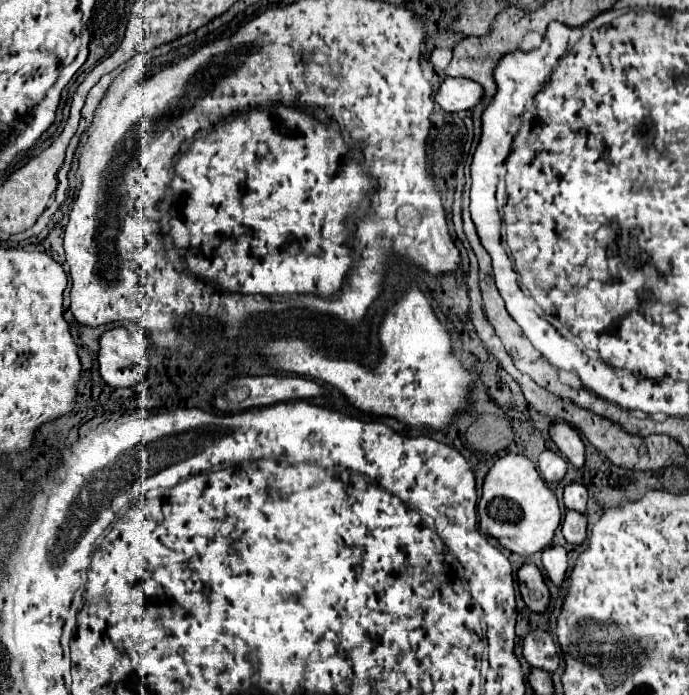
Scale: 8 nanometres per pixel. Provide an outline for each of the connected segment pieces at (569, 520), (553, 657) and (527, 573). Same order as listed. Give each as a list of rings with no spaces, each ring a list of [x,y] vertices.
[[[567,510],[565,522],[563,522],[563,536],[569,544],[579,546],[587,538],[587,518],[579,512]]]
[[[531,630],[523,640],[523,656],[533,668],[555,672],[561,664],[559,648],[553,636],[545,630]]]
[[[523,564],[519,568],[519,590],[529,610],[537,614],[543,614],[547,610],[551,594],[543,580],[541,570],[535,564]]]

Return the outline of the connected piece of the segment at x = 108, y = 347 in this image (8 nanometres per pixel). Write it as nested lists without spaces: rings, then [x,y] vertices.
[[[125,328],[107,330],[99,340],[99,372],[109,386],[129,388],[135,386],[147,372],[147,368],[129,368],[145,360],[137,342]]]

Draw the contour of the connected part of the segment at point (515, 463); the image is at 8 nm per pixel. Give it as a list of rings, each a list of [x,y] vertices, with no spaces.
[[[505,454],[491,466],[483,482],[483,494],[477,510],[483,534],[499,540],[503,548],[519,556],[533,556],[549,548],[561,522],[561,510],[555,494],[547,488],[533,462],[521,454]]]

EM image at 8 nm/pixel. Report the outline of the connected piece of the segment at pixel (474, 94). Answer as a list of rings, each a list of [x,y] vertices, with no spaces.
[[[445,78],[445,82],[439,86],[439,92],[435,94],[435,102],[445,112],[471,110],[481,102],[481,98],[481,84],[469,78]]]

